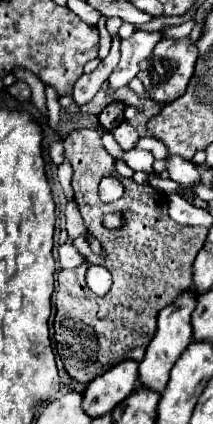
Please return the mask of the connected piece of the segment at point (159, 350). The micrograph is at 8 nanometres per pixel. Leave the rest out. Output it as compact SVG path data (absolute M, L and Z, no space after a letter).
M184 292L184 294L180 294L180 298L174 304L166 306L158 314L158 330L156 330L152 342L146 348L144 360L138 366L138 382L140 382L140 386L144 386L144 388L148 388L152 392L162 392L166 388L174 362L180 358L180 354L192 342L190 314L192 314L194 308L196 308L196 294L194 292Z

